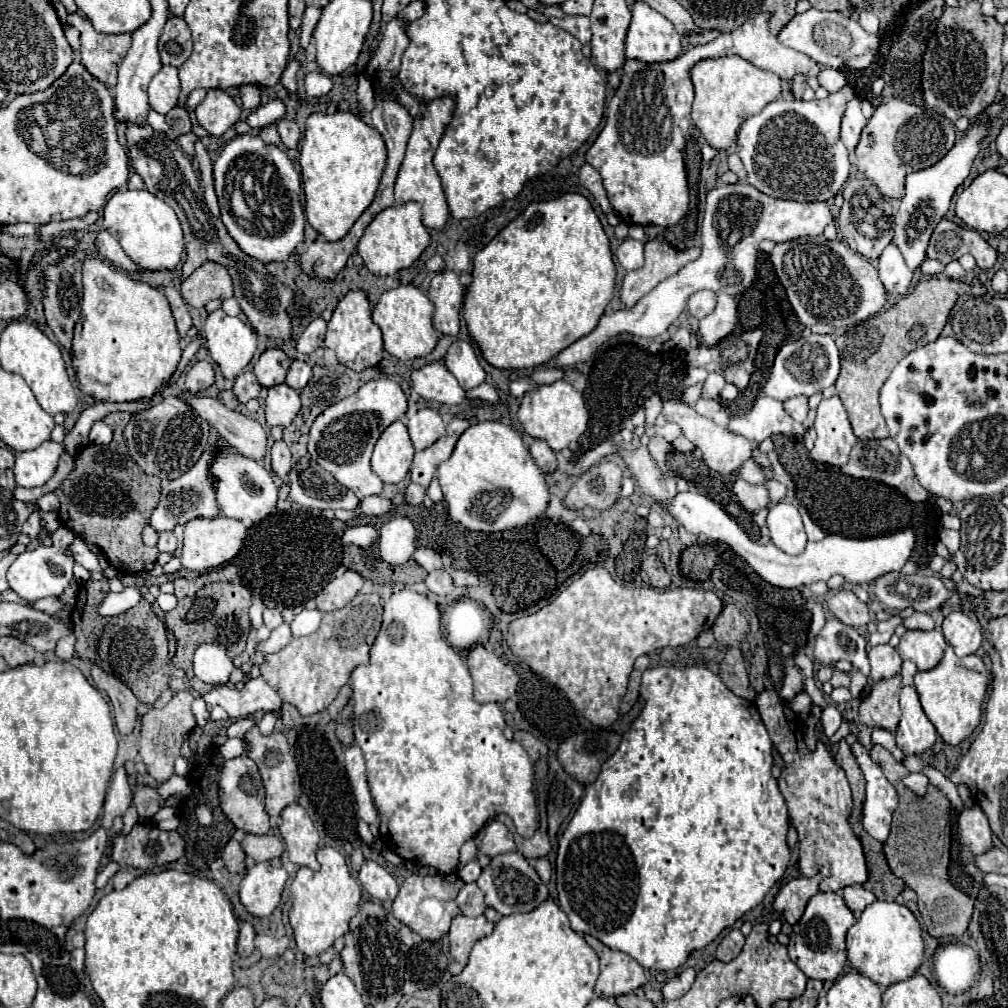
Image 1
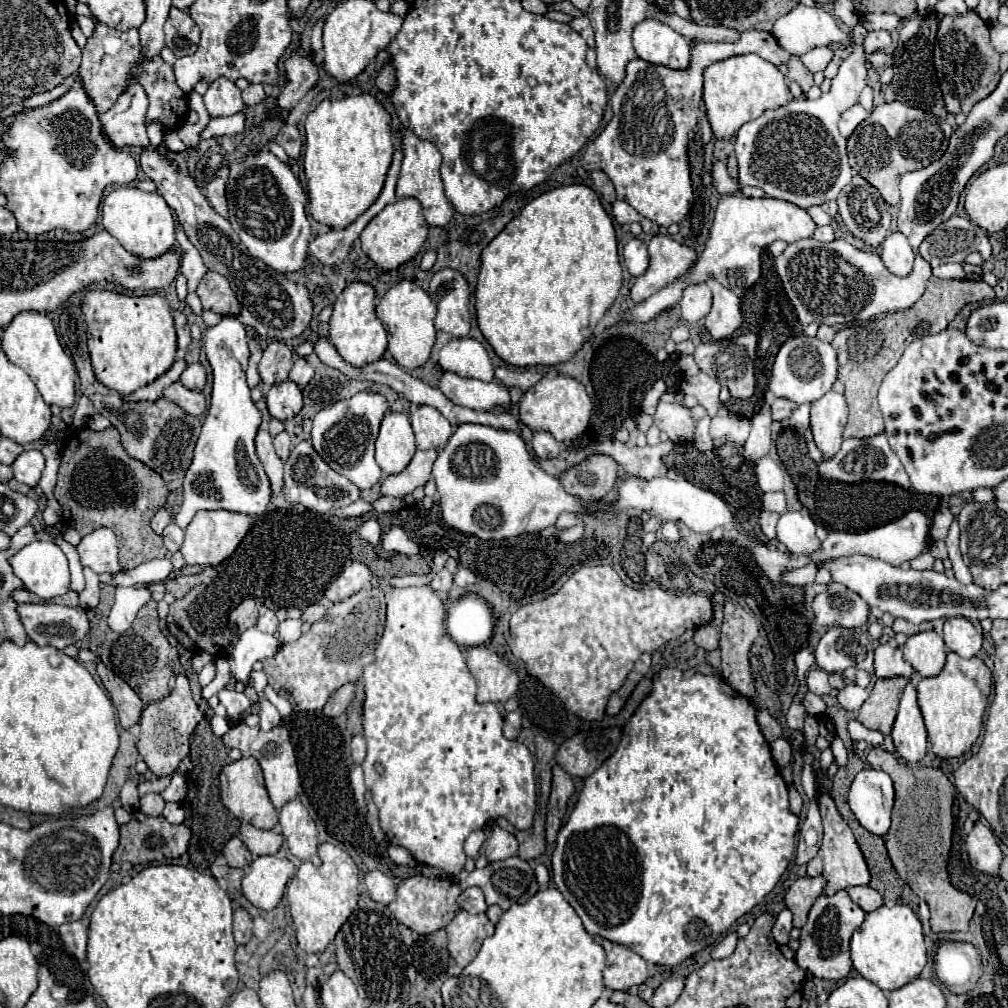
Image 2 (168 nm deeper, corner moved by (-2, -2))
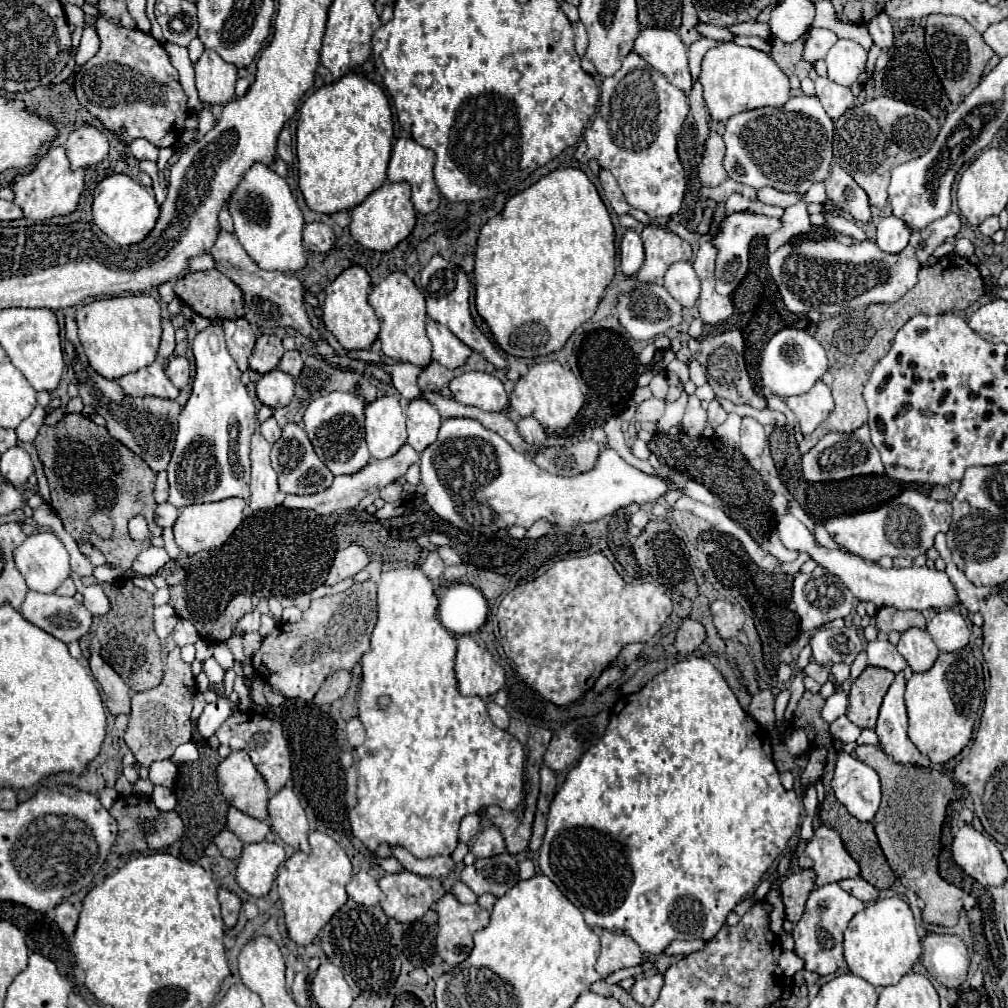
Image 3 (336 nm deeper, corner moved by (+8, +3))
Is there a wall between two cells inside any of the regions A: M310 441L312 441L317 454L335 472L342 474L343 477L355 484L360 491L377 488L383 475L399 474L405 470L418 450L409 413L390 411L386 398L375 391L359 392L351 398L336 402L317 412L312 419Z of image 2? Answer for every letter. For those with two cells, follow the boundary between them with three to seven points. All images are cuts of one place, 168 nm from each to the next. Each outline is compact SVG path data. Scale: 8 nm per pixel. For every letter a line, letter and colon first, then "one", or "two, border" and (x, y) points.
A: two, border (389, 411), (380, 421), (373, 445), (376, 464), (383, 474)

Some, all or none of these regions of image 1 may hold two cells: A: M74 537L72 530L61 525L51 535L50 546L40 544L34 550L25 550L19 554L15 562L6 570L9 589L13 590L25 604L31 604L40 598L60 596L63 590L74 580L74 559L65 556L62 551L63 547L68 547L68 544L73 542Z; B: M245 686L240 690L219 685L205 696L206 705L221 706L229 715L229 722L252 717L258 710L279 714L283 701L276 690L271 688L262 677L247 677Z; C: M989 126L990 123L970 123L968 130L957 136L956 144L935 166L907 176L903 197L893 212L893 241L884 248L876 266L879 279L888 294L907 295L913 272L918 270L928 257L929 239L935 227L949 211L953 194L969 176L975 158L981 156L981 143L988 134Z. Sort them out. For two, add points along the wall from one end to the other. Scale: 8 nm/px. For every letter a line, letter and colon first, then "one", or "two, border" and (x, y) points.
A: one
B: one
C: two, border (892, 242), (900, 251), (906, 265), (912, 272)

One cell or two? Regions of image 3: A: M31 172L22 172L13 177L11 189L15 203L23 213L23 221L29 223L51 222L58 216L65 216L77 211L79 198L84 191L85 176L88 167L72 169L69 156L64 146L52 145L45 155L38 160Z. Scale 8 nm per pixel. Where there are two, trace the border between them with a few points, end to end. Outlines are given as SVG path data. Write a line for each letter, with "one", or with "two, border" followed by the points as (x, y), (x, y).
A: one

